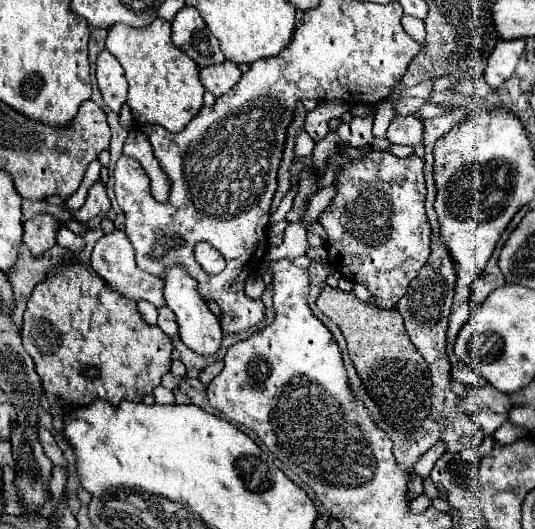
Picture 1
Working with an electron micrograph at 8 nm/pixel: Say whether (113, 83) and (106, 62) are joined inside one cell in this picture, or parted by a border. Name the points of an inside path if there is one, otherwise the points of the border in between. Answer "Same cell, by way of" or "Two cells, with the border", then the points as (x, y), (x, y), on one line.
Same cell, by way of (114, 81)

